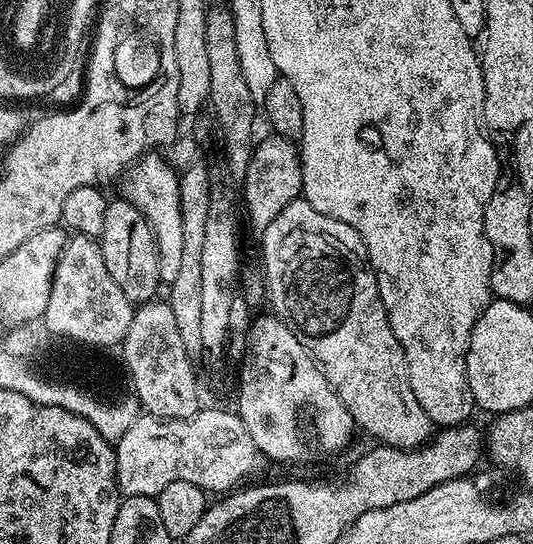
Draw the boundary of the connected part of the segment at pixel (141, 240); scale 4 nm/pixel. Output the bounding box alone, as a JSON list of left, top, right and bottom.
[98,199,162,303]

